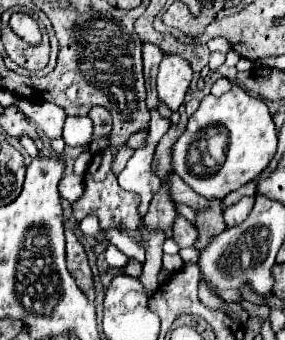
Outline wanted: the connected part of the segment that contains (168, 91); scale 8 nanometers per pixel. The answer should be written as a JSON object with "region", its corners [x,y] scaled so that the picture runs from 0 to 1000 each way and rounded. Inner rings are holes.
{"region":[[[586,159],[565,176],[558,212],[551,212],[551,276],[558,276],[558,294],[600,329],[621,329],[621,318],[642,306],[670,224],[677,224],[677,206],[642,171]]]}

